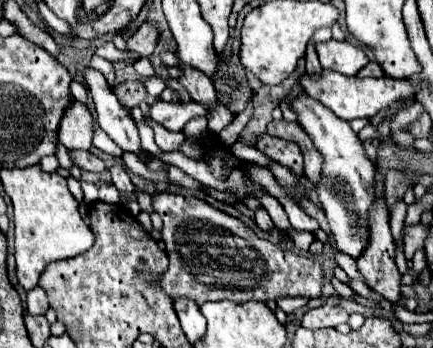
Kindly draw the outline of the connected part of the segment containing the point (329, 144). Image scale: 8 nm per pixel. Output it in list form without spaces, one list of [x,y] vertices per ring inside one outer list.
[[[289,94],[291,102],[289,108],[297,114],[297,122],[309,124],[301,126],[309,138],[313,140],[313,146],[323,156],[323,168],[321,168],[321,180],[315,184],[319,204],[325,210],[327,222],[331,226],[331,238],[335,242],[335,248],[351,258],[359,258],[361,252],[369,246],[369,210],[375,204],[375,174],[377,168],[365,154],[363,142],[357,138],[357,134],[351,130],[349,122],[337,118],[329,108],[325,108],[319,100],[313,100],[307,94]]]

